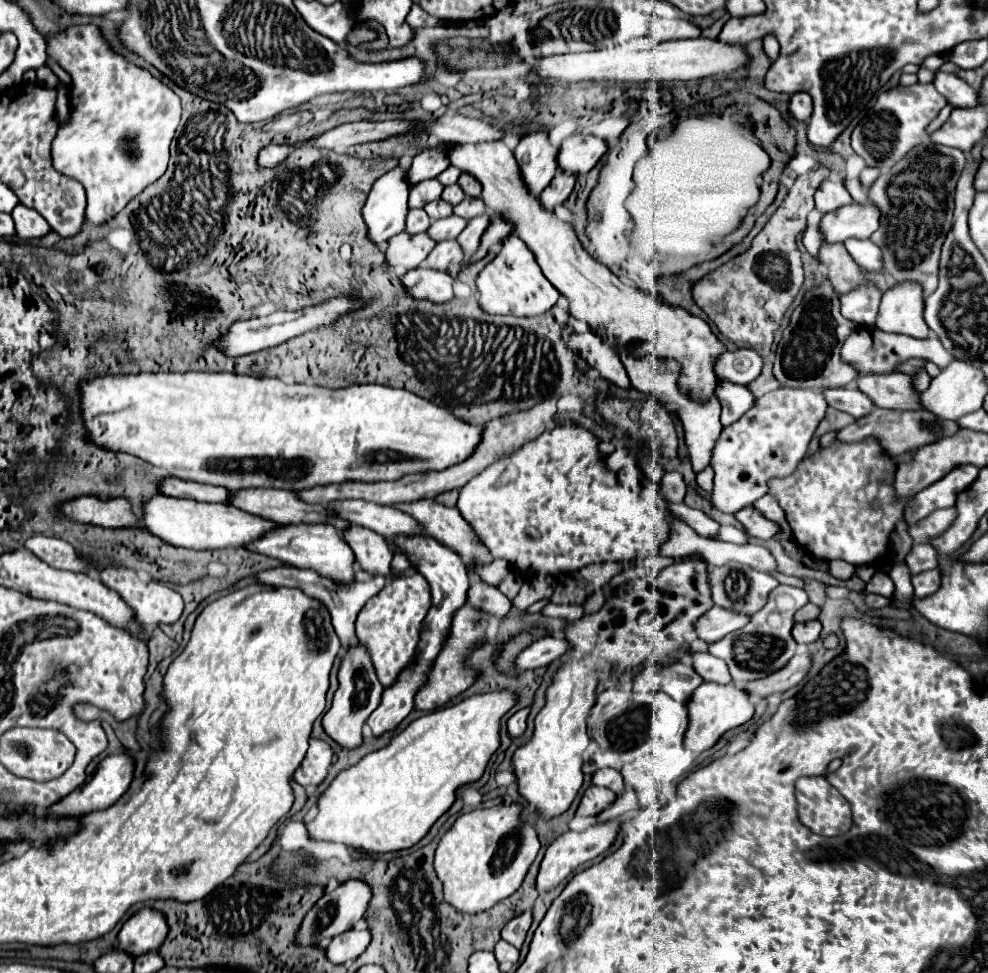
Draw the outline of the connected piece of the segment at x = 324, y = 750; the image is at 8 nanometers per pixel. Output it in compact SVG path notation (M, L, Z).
M310 738L310 748L300 764L300 768L296 770L294 780L302 786L318 786L326 776L328 776L328 768L332 764L332 746L320 738Z

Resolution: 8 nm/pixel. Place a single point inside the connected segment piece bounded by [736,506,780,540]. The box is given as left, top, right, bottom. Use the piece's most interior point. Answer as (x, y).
(756, 526)

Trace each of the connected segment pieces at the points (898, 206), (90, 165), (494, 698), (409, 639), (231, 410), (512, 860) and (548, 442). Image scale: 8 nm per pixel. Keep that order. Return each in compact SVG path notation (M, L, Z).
M918 144L890 170L882 172L872 184L868 196L880 208L880 228L870 236L880 246L884 270L896 282L916 280L924 286L924 296L938 286L940 250L946 238L946 228L952 228L956 182L966 166L966 156L958 148L940 144Z
M94 24L68 26L62 32L46 36L46 54L58 62L72 78L70 82L70 118L58 128L52 142L52 164L64 176L80 182L86 190L86 216L94 224L102 224L118 214L128 200L140 194L148 184L156 182L168 166L170 142L180 122L180 98L160 78L116 54L102 30Z
M488 692L476 694L460 704L440 708L418 720L414 720L406 730L396 734L388 746L366 754L356 766L340 772L328 790L318 800L318 816L314 822L306 824L308 836L314 840L334 840L350 848L360 848L366 852L394 852L418 844L432 824L452 806L454 792L470 782L476 782L490 760L490 756L500 746L500 716L504 716L516 704L516 696L510 692Z
M420 572L394 578L364 604L356 620L356 634L358 640L366 644L366 648L372 652L376 674L384 688L388 688L398 678L398 674L412 662L420 638L422 620L428 608L430 608L430 588Z
M142 372L94 378L82 384L82 416L96 444L134 454L166 470L168 476L224 486L232 492L264 486L298 486L294 490L306 490L336 482L400 480L406 474L444 470L468 460L484 430L484 426L470 424L448 408L402 388L380 384L324 388L226 372Z
M518 802L480 808L458 816L442 836L436 848L434 868L444 882L446 900L454 908L468 914L484 912L520 888L540 850L536 824L532 820L524 822L524 818L530 818L530 814Z
M556 426L552 430L546 430L544 434L540 434L536 440L524 444L518 452L514 452L508 458L502 458L500 462L488 466L482 474L478 474L476 478L472 478L464 488L460 488L460 498L458 498L458 508L462 512L462 516L470 522L470 526L474 528L474 532L480 536L480 540L490 548L490 552L494 554L494 558L504 558L508 560L514 568L518 568L522 572L524 578L534 576L534 574L570 574L576 572L578 568L586 566L586 564L594 564L594 562L608 562L608 560L634 560L634 558L644 558L646 554L658 554L660 544L666 540L668 536L668 520L666 520L666 512L658 510L656 504L652 502L651 491L653 485L648 487L648 501L640 500L636 492L622 488L616 482L616 474L606 470L604 460L598 454L598 438L578 426Z

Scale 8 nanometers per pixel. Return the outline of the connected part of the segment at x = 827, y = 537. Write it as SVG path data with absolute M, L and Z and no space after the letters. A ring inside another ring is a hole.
M868 436L860 442L834 440L826 448L818 448L812 456L800 460L796 470L786 478L770 478L768 494L778 500L786 512L786 520L798 534L798 544L818 560L844 560L854 566L872 566L890 558L890 536L898 522L904 522L904 510L914 498L898 498L894 488L896 462L884 452L878 438Z

